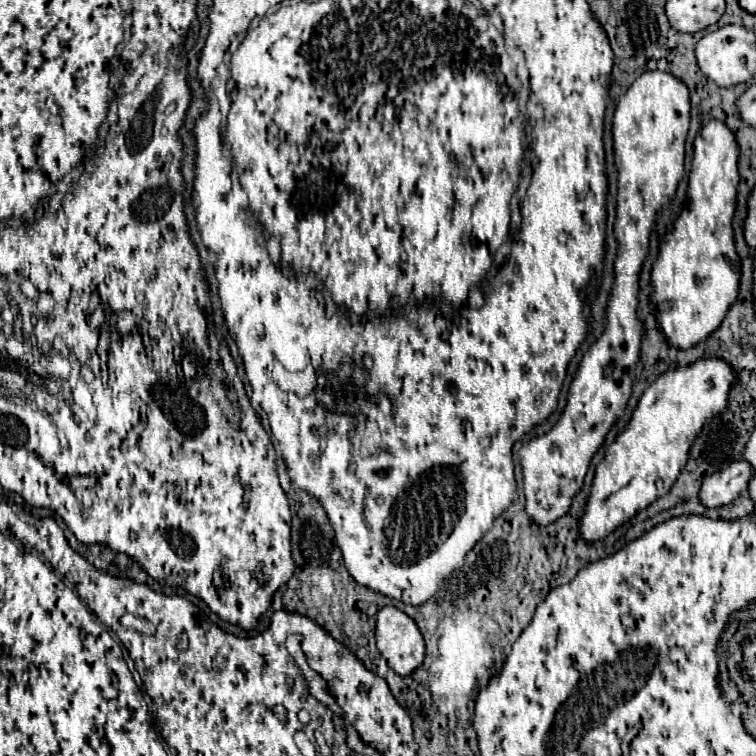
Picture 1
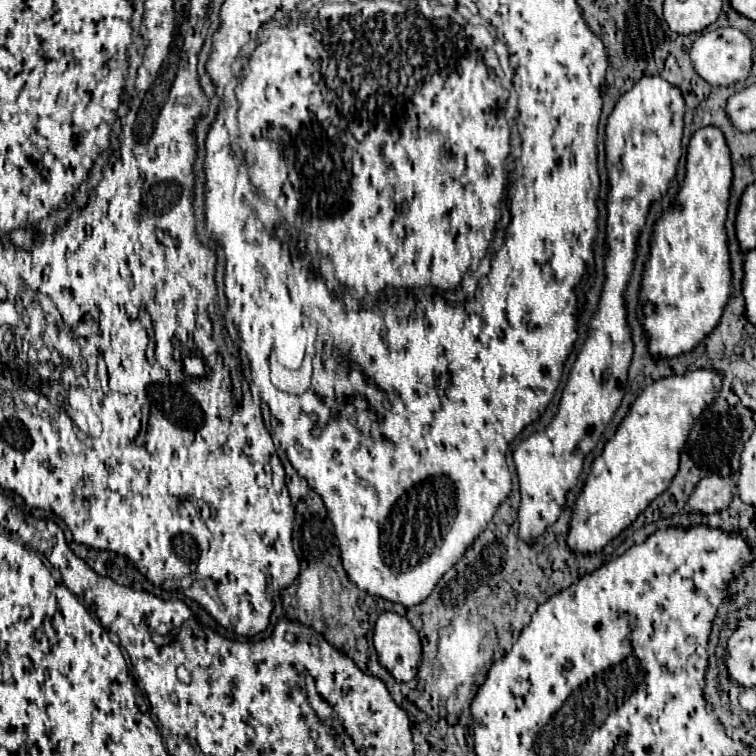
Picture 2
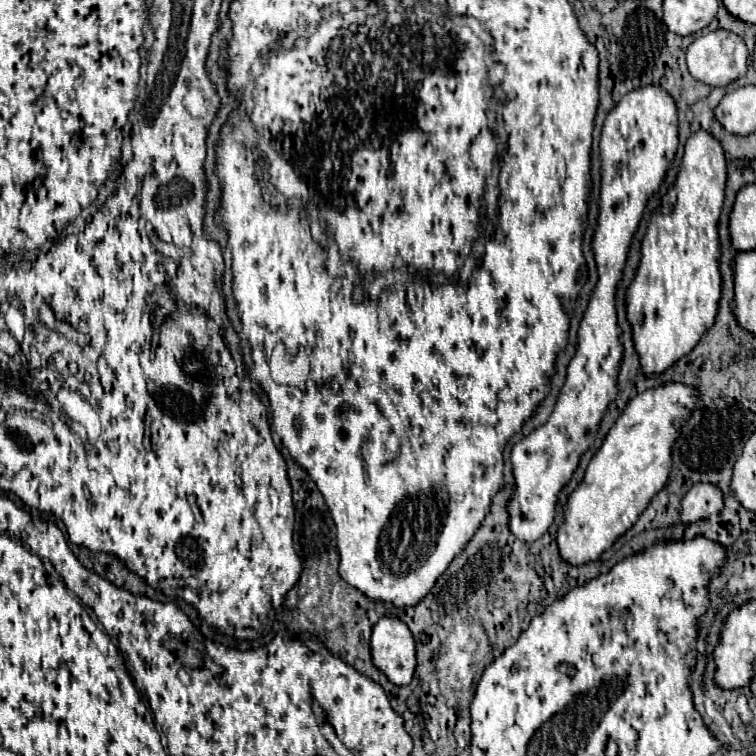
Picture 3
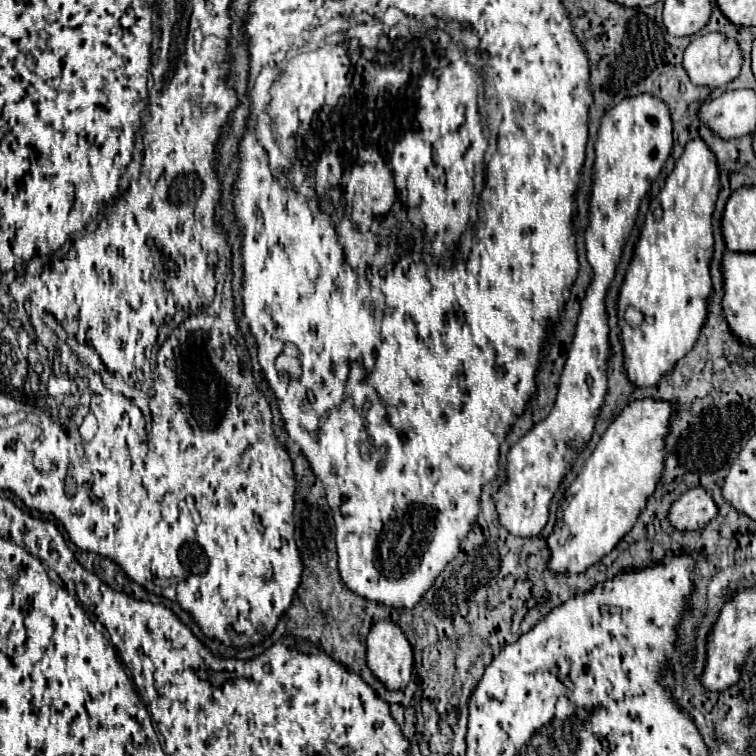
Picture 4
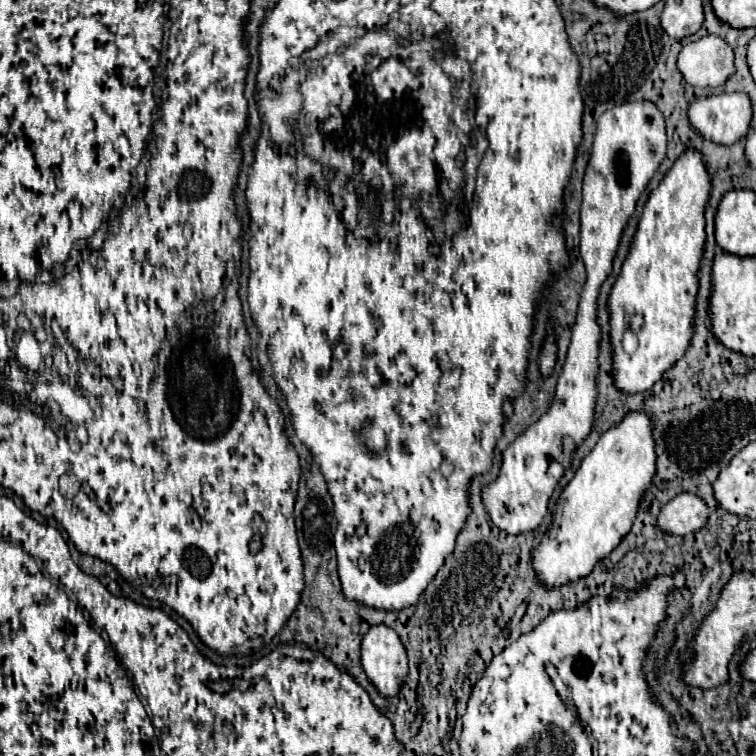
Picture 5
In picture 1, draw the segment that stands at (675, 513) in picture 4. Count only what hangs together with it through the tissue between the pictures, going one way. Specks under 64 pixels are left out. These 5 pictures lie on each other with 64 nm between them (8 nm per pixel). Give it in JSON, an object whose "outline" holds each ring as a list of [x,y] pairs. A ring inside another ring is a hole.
{"outline":[[[740,460],[732,462],[728,468],[714,472],[702,482],[700,504],[706,508],[720,508],[730,504],[734,498],[746,492],[746,482],[752,476],[752,468]]]}

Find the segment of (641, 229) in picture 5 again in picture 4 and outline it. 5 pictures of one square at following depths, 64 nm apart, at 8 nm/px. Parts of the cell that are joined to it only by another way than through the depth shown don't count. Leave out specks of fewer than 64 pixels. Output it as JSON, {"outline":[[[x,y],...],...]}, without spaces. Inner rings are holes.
{"outline":[[[690,140],[686,144],[682,156],[678,158],[672,174],[666,178],[664,188],[650,202],[638,244],[634,248],[632,262],[628,266],[624,282],[618,290],[616,308],[618,308],[620,342],[624,348],[624,374],[638,388],[654,386],[662,378],[662,374],[670,372],[674,368],[674,364],[686,352],[692,350],[692,346],[700,334],[700,328],[706,322],[708,296],[712,290],[710,272],[708,272],[708,264],[710,264],[710,256],[712,256],[710,218],[712,218],[716,196],[718,196],[716,158],[702,140]],[[630,306],[644,314],[644,324],[636,330],[626,326],[626,322],[624,322],[624,310]]]}

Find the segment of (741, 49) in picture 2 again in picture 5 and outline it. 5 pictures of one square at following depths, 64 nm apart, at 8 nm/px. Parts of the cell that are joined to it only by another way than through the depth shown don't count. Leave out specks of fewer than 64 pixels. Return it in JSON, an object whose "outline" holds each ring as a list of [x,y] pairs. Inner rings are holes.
{"outline":[[[704,36],[680,50],[676,66],[688,84],[716,88],[734,72],[734,54],[722,38]]]}

